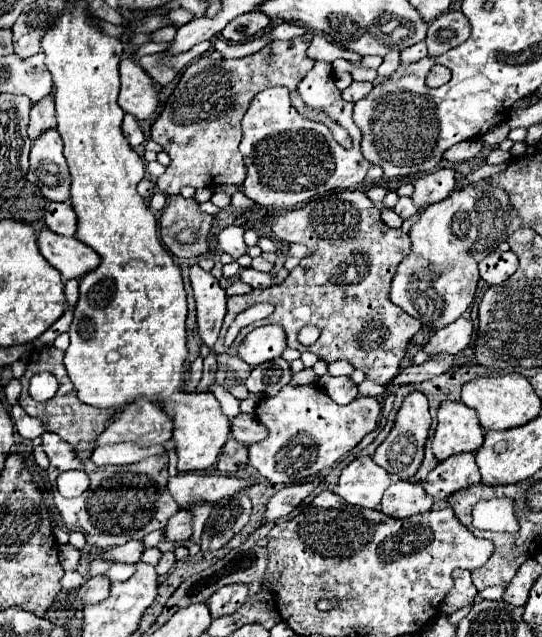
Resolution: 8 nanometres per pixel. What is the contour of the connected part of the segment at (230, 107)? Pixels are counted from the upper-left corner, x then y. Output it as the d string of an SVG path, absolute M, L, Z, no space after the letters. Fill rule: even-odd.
M295 37L289 41L273 41L243 59L215 61L203 55L193 61L151 127L153 141L171 157L171 165L163 175L181 175L185 185L195 187L241 185L245 179L245 161L239 151L243 113L247 113L255 93L267 89L267 85L297 87L313 67L313 59L307 57L307 47L309 41Z

